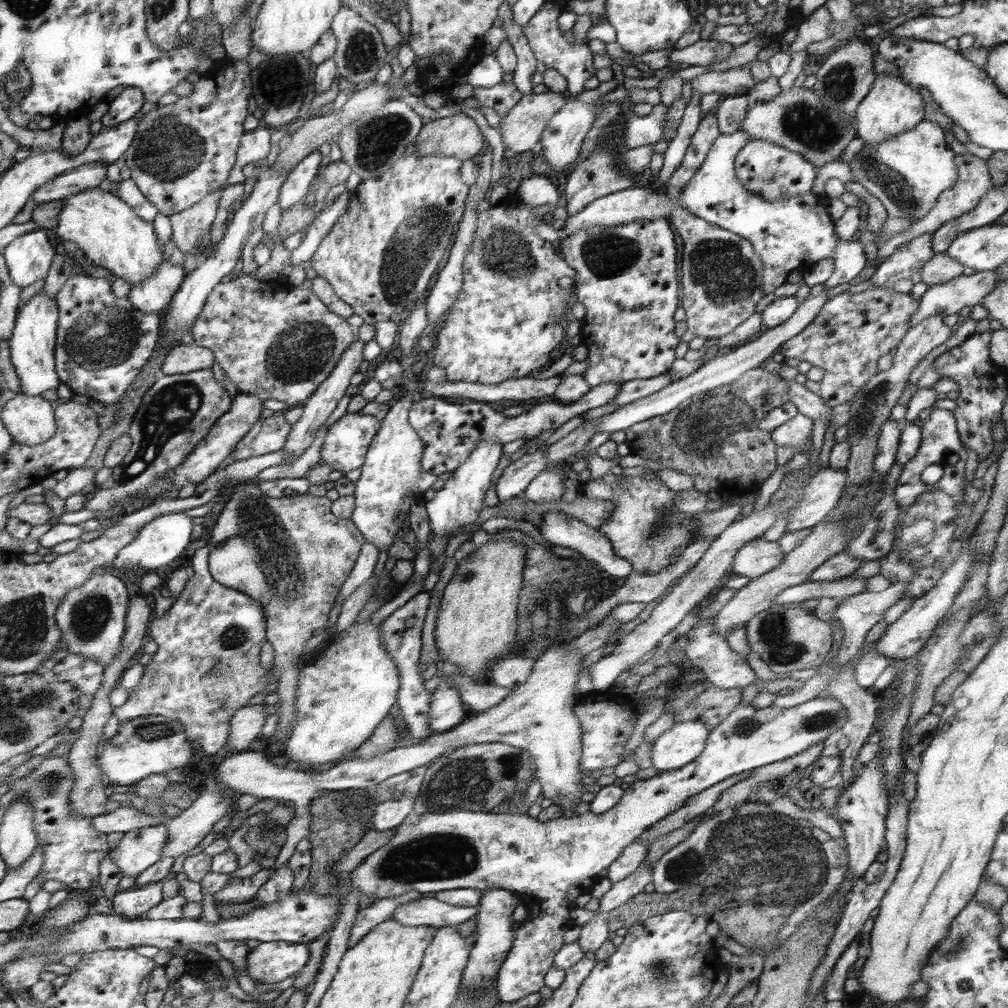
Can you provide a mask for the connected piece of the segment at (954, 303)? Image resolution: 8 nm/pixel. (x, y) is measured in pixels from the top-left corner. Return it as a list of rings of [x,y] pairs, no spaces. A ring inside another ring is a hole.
[[[997,270],[978,271],[972,276],[958,276],[943,284],[934,284],[919,298],[920,305],[914,311],[914,318],[910,319],[909,328],[920,324],[924,319],[934,314],[959,313],[964,306],[982,304],[982,299],[990,294],[1001,280],[1001,273]]]

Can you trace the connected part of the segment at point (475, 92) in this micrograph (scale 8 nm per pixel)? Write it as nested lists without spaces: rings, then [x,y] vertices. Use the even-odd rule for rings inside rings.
[[[502,81],[492,88],[472,85],[472,97],[480,102],[480,105],[496,110],[500,118],[504,118],[510,110],[513,110],[522,96],[523,94],[516,89],[513,82],[504,83]]]

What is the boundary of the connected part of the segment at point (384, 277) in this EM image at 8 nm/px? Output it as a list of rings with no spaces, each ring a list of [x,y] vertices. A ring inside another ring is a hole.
[[[412,154],[407,157],[400,157],[392,168],[376,178],[363,180],[351,192],[350,201],[348,202],[346,213],[341,215],[341,218],[331,227],[329,236],[322,240],[318,251],[314,253],[310,262],[311,268],[316,272],[318,278],[325,278],[327,282],[337,293],[338,297],[349,304],[354,309],[354,314],[358,314],[364,319],[366,324],[374,324],[376,321],[388,320],[395,312],[399,314],[408,314],[406,310],[413,310],[416,306],[416,300],[422,298],[422,294],[426,292],[434,272],[440,268],[440,262],[447,262],[448,250],[450,250],[450,238],[452,234],[458,230],[458,222],[462,219],[464,214],[464,198],[468,194],[468,186],[461,176],[462,160],[454,158],[454,156],[420,156],[420,154]]]

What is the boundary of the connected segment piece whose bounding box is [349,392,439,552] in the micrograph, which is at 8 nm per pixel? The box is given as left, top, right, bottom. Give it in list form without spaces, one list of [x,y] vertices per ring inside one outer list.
[[[410,392],[397,402],[390,406],[385,418],[381,421],[381,428],[378,430],[377,436],[370,444],[368,455],[365,459],[365,464],[360,467],[361,476],[355,482],[355,509],[352,516],[349,518],[357,525],[365,541],[370,541],[382,550],[388,550],[392,546],[395,536],[399,530],[405,529],[407,524],[408,510],[410,506],[421,498],[423,492],[432,489],[435,481],[438,481],[438,475],[422,471],[421,458],[424,452],[423,440],[418,436],[418,433],[410,426],[408,422],[408,413],[411,409],[411,403],[417,398],[417,393]]]

